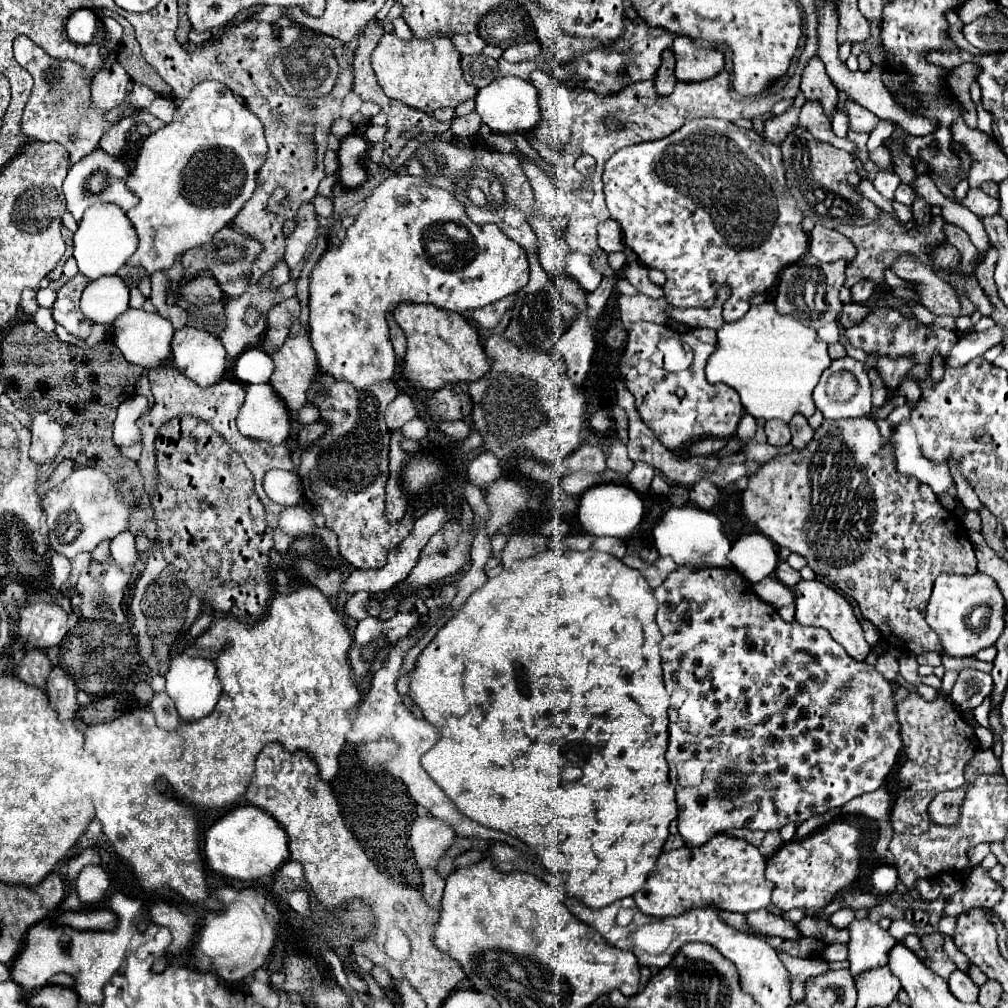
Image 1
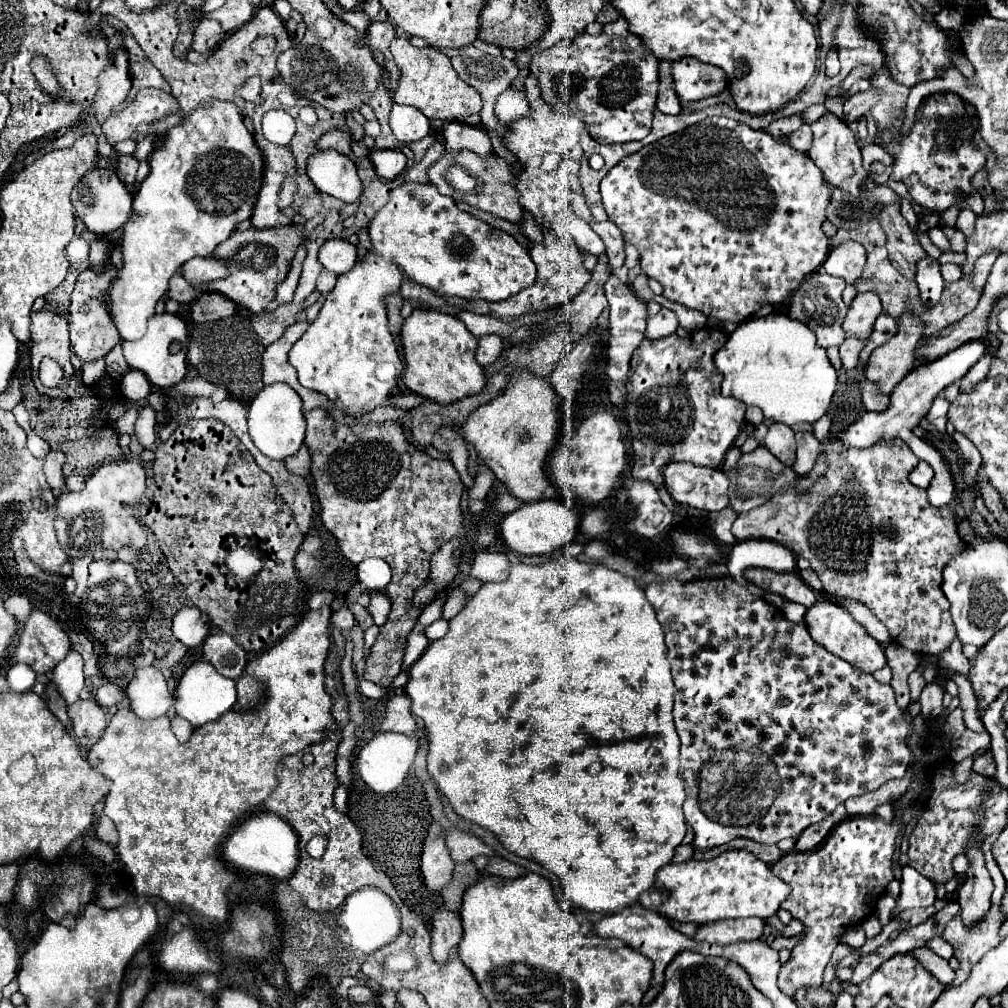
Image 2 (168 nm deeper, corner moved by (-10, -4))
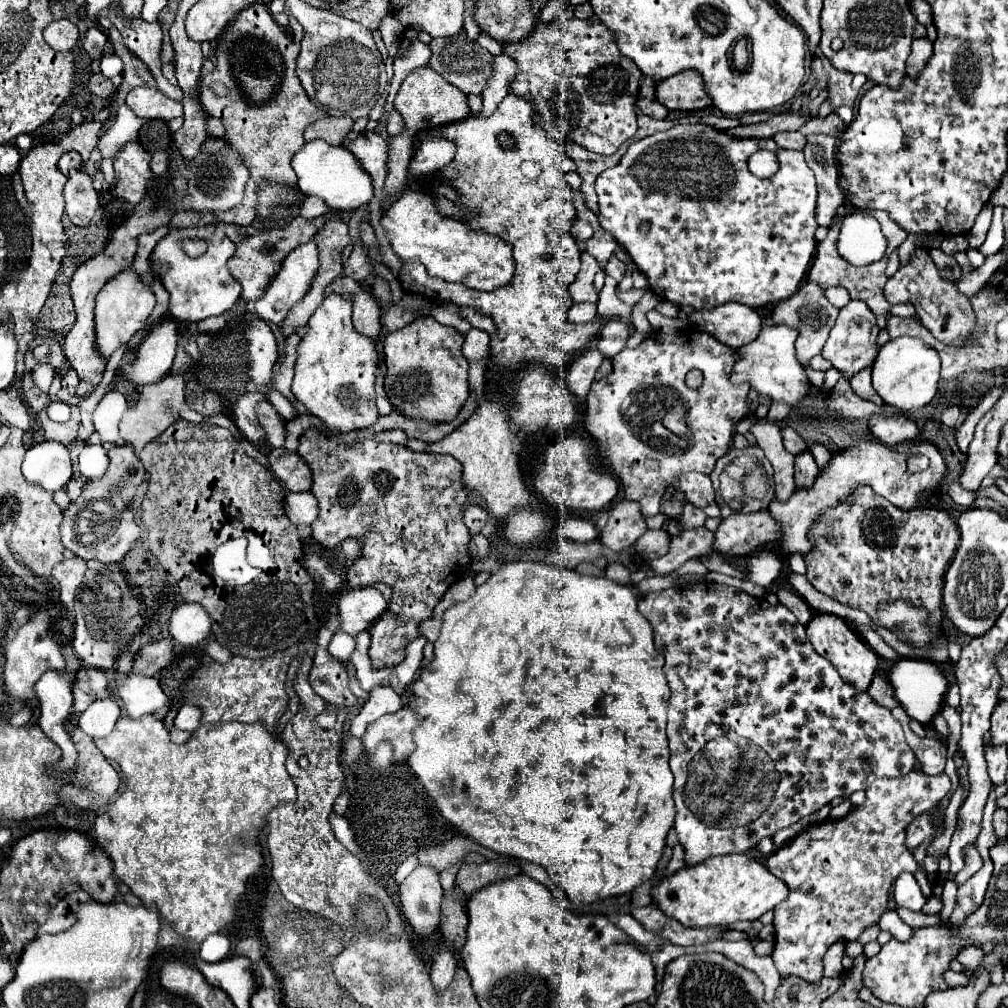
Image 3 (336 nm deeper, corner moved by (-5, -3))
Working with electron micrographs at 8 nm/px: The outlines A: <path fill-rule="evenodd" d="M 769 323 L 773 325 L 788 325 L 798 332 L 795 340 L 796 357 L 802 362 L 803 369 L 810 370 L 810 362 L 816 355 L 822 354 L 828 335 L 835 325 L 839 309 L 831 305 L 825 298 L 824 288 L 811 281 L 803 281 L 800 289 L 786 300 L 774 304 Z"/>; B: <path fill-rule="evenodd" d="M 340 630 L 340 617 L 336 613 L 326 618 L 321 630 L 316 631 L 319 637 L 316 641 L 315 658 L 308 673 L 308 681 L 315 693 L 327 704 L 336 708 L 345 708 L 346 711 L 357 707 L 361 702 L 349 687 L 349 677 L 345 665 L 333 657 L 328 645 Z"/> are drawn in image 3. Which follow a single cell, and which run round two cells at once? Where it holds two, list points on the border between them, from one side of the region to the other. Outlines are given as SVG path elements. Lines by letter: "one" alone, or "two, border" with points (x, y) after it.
A: one
B: one

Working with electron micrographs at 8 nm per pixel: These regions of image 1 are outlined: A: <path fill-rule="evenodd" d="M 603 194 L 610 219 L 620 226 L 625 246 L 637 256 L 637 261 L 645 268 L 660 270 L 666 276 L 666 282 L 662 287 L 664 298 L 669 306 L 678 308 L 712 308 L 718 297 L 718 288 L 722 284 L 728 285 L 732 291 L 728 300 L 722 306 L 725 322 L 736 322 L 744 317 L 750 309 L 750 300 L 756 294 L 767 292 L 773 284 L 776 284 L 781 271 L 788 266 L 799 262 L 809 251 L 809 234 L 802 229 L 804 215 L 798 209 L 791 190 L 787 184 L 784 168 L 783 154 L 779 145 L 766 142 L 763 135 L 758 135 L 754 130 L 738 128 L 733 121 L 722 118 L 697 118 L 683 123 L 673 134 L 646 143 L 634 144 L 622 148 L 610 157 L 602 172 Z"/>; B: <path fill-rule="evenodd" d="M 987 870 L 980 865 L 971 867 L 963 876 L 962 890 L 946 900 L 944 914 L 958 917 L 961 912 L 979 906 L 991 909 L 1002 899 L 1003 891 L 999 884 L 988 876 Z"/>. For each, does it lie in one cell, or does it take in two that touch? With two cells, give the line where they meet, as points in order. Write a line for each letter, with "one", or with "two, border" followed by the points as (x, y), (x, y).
A: one
B: one

